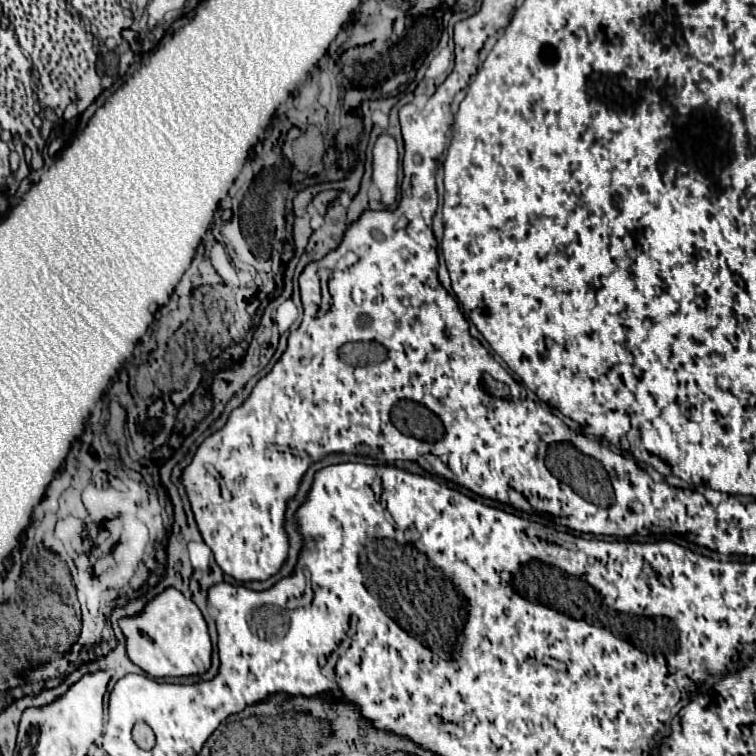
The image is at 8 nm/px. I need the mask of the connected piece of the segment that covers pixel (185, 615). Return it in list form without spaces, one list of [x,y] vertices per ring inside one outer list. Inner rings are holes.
[[[173,587],[155,595],[137,615],[121,617],[119,627],[125,635],[129,659],[151,677],[197,675],[209,669],[211,639],[205,619],[197,605]]]

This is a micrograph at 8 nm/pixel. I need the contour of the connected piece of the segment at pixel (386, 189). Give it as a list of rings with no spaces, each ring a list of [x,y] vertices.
[[[381,133],[373,145],[373,183],[381,191],[381,201],[391,205],[395,201],[395,185],[397,185],[397,143],[391,135]]]

